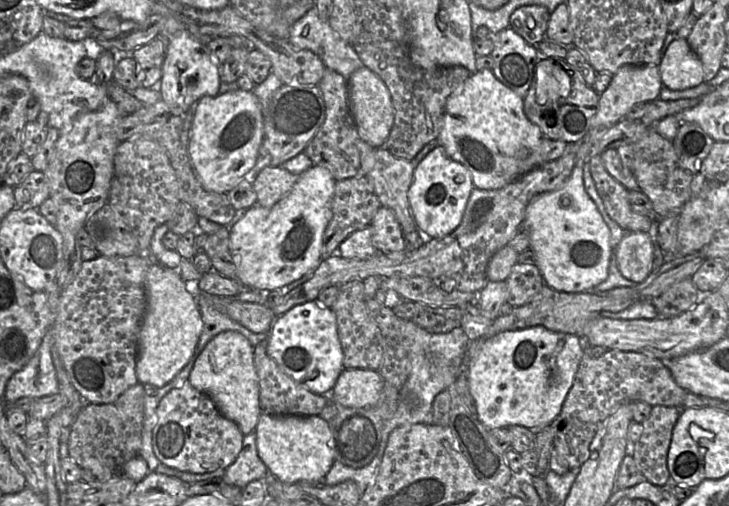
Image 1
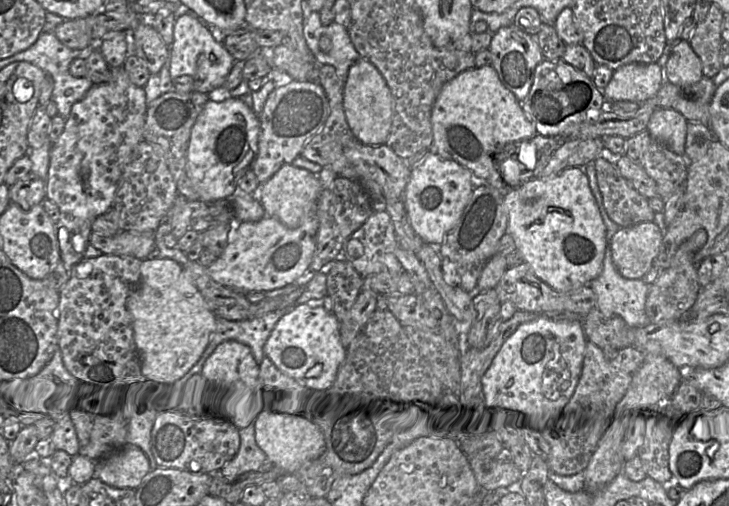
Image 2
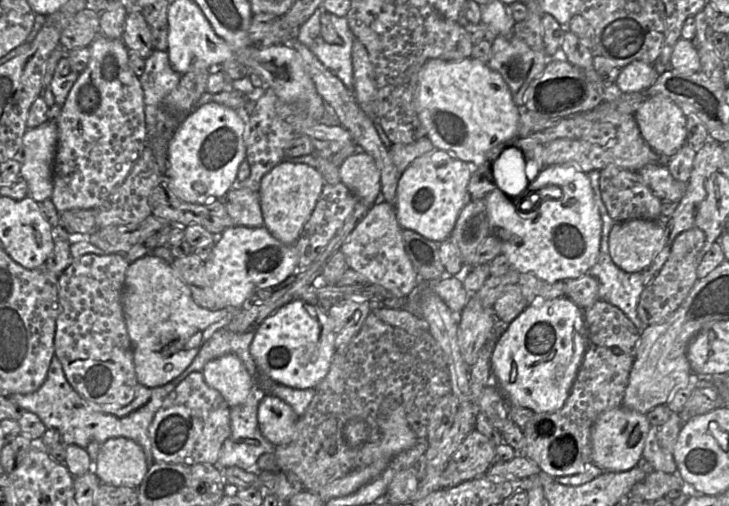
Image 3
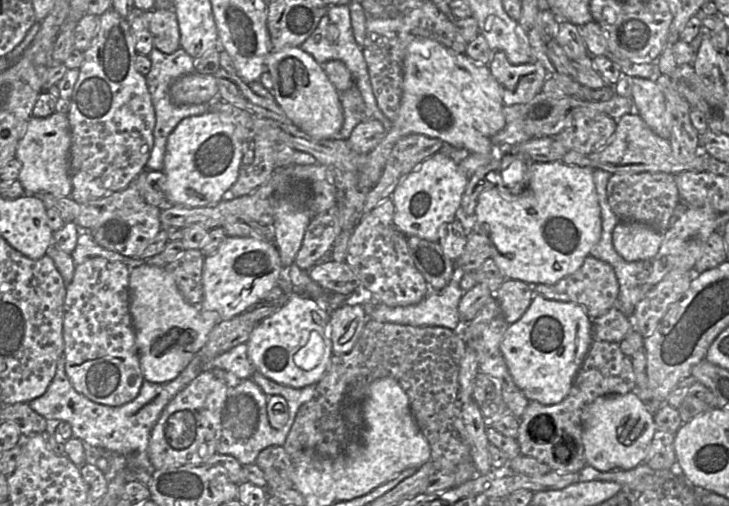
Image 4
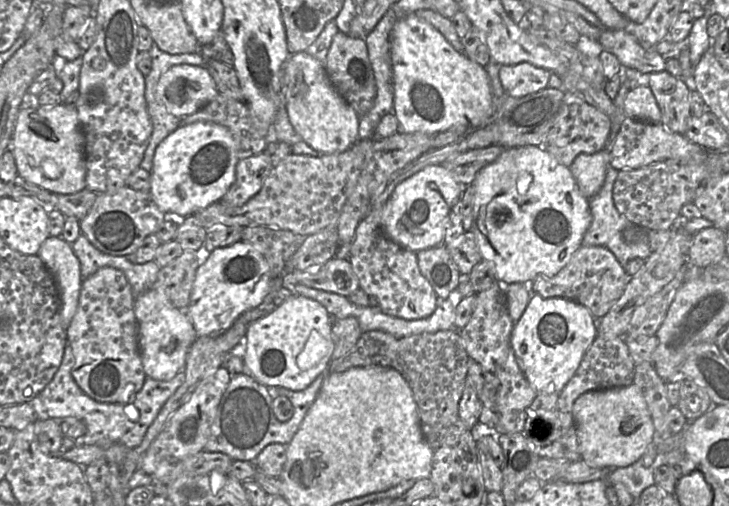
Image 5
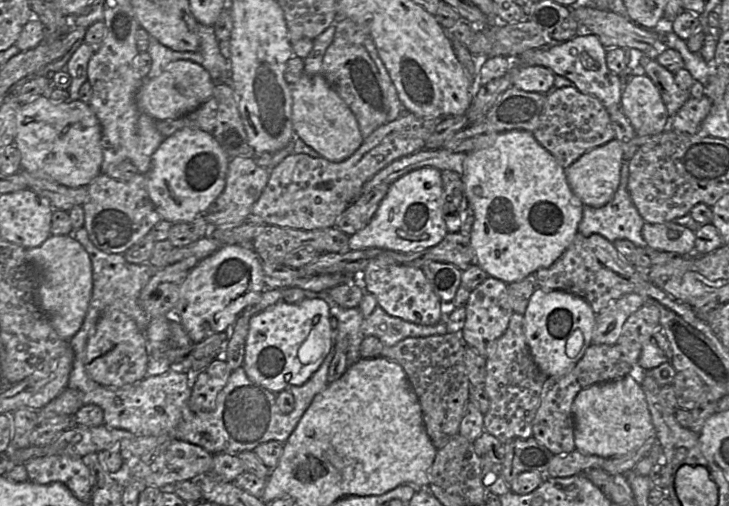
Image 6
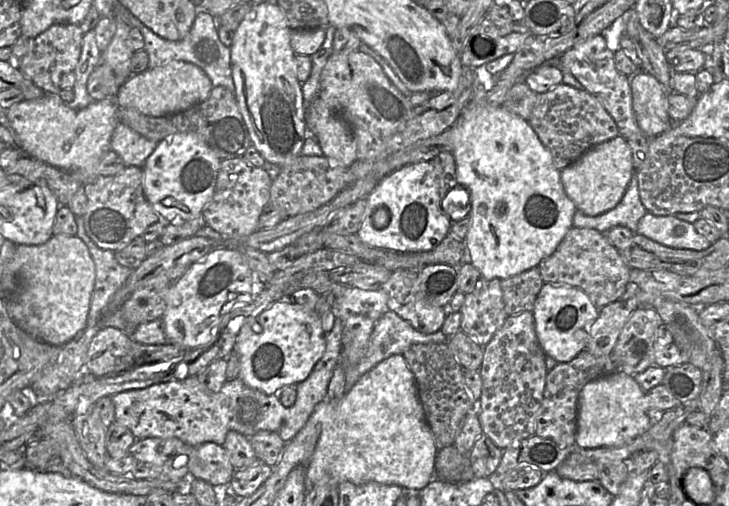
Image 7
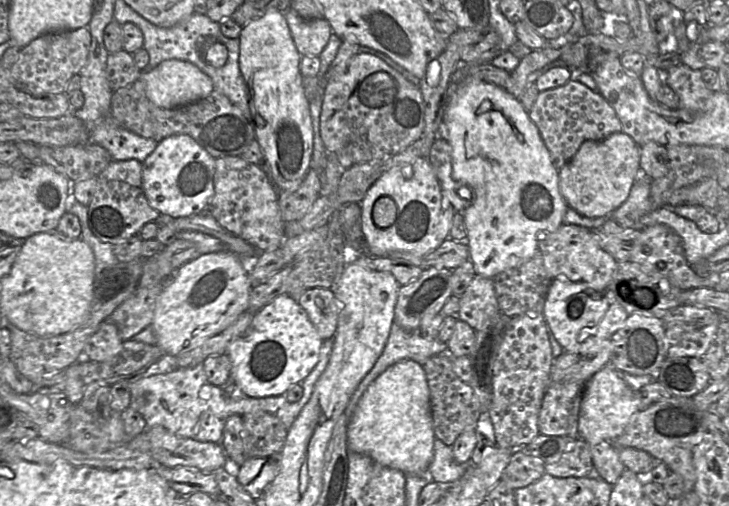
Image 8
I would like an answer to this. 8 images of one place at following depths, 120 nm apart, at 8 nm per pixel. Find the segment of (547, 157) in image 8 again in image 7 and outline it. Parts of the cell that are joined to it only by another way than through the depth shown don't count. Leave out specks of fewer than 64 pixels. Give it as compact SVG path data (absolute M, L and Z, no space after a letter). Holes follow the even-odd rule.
M475 77L473 95L460 113L453 127L453 156L456 164L458 185L468 190L470 196L470 227L465 245L470 263L485 279L506 279L520 274L550 256L573 227L577 208L566 195L553 157L538 138L529 122L504 109L493 106L487 100L487 91Z

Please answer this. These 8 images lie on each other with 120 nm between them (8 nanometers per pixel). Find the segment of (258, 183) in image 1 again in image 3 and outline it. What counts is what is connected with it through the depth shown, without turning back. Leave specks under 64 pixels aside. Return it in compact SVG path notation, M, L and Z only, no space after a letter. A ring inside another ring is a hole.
M283 160L268 172L258 191L264 226L285 245L297 242L321 195L325 181L319 171L307 164L293 164Z

